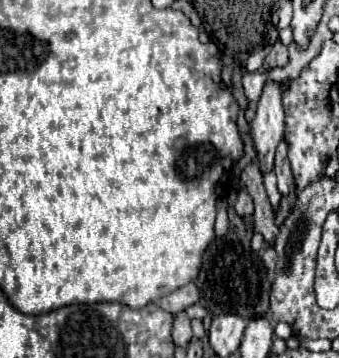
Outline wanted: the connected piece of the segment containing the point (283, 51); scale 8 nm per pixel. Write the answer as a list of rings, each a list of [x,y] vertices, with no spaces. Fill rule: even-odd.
[[[277,39],[271,47],[269,47],[269,53],[263,61],[263,67],[265,69],[273,69],[273,67],[285,67],[289,63],[289,55],[287,55],[287,47]]]

